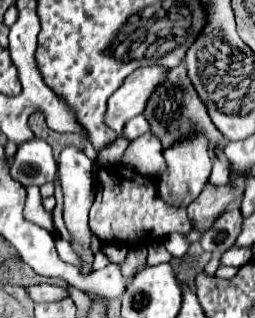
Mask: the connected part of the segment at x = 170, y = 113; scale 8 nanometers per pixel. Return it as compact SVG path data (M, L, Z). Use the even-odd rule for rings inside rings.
M180 63L174 69L166 69L166 79L150 95L150 99L146 103L146 109L144 109L144 117L150 123L152 133L160 139L164 149L168 149L168 147L172 147L180 141L186 141L188 135L190 137L204 135L208 139L210 151L216 153L216 155L222 153L224 147L226 147L226 139L224 139L224 135L220 135L216 125L210 121L210 115L208 115L204 103L200 101L194 85L190 83L190 79L186 75L186 65L184 63Z

